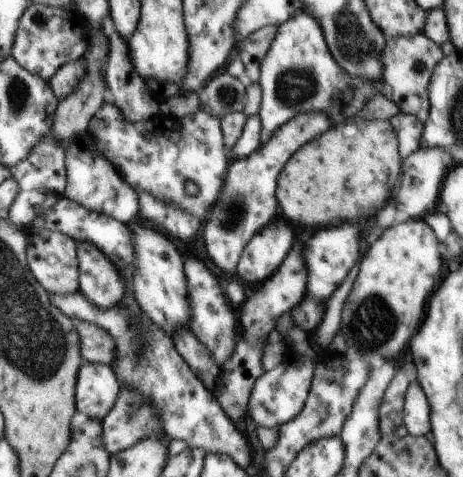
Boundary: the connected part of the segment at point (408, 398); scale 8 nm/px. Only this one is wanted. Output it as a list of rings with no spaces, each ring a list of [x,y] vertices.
[[[412,381],[405,392],[403,424],[412,436],[422,436],[431,430],[430,407],[419,382]]]

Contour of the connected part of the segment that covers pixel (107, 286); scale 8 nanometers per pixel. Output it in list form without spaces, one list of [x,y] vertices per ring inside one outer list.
[[[75,242],[81,294],[101,309],[120,303],[127,292],[127,284],[115,262],[95,244]]]

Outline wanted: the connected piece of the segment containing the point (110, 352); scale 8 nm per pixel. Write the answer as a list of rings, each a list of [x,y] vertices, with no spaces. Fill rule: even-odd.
[[[76,321],[76,326],[84,362],[112,366],[117,356],[114,337],[106,329],[86,321]]]

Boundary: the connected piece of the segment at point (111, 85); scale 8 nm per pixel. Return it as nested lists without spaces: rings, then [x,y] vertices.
[[[109,17],[103,20],[103,32],[109,41],[104,74],[107,88],[113,94],[112,103],[123,112],[124,118],[127,121],[135,123],[138,121],[142,122],[144,119],[150,119],[152,114],[158,112],[158,104],[150,96],[150,88],[148,88],[146,81],[138,76],[138,71],[129,53],[127,40],[121,37],[121,34],[116,30],[115,22]]]

